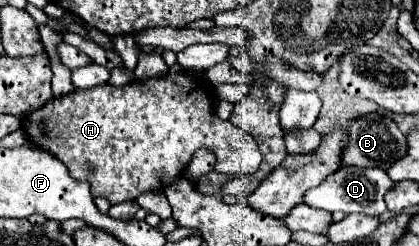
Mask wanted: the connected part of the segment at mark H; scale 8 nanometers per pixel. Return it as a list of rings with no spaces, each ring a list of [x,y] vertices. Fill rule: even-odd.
[[[182,70],[156,78],[136,80],[124,86],[102,84],[90,90],[74,90],[66,96],[52,98],[42,108],[22,118],[22,130],[28,142],[56,156],[66,164],[76,180],[88,180],[92,198],[106,198],[110,204],[136,200],[146,192],[162,192],[174,184],[192,162],[196,150],[206,148],[216,156],[216,172],[228,176],[248,176],[260,166],[260,150],[254,138],[230,120],[220,120],[214,114],[214,86],[198,72]]]

